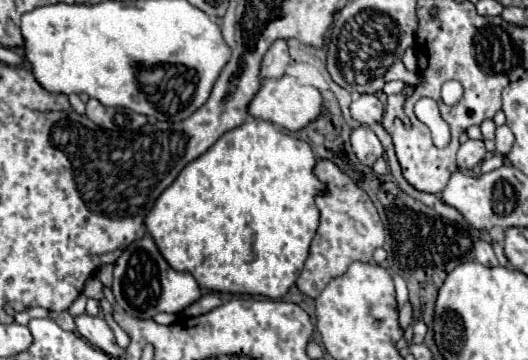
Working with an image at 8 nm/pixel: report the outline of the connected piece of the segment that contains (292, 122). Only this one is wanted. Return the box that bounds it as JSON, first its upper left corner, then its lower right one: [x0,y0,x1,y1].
[248,74,322,132]

